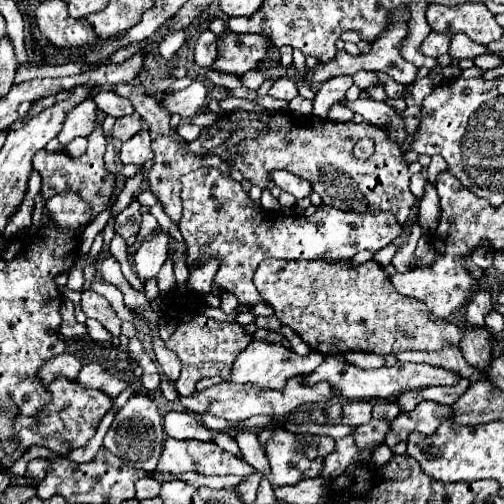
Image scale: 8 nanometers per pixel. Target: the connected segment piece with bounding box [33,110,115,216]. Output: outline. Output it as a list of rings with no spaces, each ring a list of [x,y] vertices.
[[[97,110],[97,128],[93,128],[93,132],[89,134],[89,148],[83,156],[79,158],[71,158],[65,152],[57,152],[57,154],[49,154],[45,150],[37,152],[33,156],[33,168],[41,174],[43,178],[43,200],[65,192],[65,190],[79,190],[79,194],[93,206],[93,216],[97,216],[99,212],[103,212],[105,208],[109,208],[111,196],[113,196],[113,188],[115,188],[115,178],[113,174],[107,172],[105,162],[103,162],[103,154],[105,154],[105,136],[103,136],[103,120],[105,120],[105,112]]]

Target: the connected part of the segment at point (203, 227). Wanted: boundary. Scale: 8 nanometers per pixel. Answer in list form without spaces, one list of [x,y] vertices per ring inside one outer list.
[[[217,168],[189,172],[181,176],[181,184],[183,216],[179,232],[187,246],[185,258],[189,270],[219,258],[221,264],[213,282],[221,290],[235,294],[239,304],[249,308],[263,302],[253,284],[253,274],[265,258],[345,262],[361,250],[381,250],[381,246],[391,244],[401,234],[401,226],[389,212],[357,214],[321,206],[313,216],[299,216],[285,214],[283,210],[263,210],[243,190],[241,182],[227,178]]]

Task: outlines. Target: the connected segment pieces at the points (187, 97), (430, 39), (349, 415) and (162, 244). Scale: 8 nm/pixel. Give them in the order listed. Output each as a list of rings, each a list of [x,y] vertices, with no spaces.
[[[195,80],[189,88],[173,92],[171,96],[163,96],[161,102],[171,114],[181,114],[183,118],[193,118],[201,112],[209,98],[209,84],[203,80]]]
[[[431,32],[431,34],[423,40],[423,44],[421,44],[419,50],[421,50],[425,56],[437,58],[437,56],[441,56],[441,54],[447,54],[449,42],[451,42],[451,36],[449,36],[449,34],[437,34],[437,32]]]
[[[353,402],[353,404],[345,404],[343,406],[343,414],[339,418],[341,424],[349,424],[349,426],[359,426],[371,420],[371,402]]]
[[[157,230],[153,240],[141,242],[141,246],[137,248],[133,260],[135,260],[135,270],[141,282],[155,278],[163,262],[167,260],[167,238],[169,238],[167,232]]]

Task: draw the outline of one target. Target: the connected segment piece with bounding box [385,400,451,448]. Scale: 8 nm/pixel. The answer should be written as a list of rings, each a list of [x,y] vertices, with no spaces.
[[[421,402],[413,412],[405,412],[393,420],[393,430],[387,434],[385,444],[389,448],[395,448],[399,442],[407,440],[409,432],[423,432],[433,434],[433,430],[441,424],[443,418],[451,416],[449,406],[437,404],[437,402]]]

